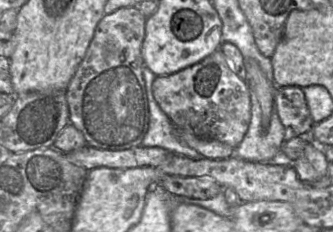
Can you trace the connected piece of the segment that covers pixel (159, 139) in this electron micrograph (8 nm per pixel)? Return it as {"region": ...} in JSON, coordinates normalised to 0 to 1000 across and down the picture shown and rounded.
{"region":[[[435,280],[426,297],[426,319],[447,453],[447,539],[420,629],[480,634],[517,664],[553,672],[577,690],[610,685],[610,672],[541,608],[529,573],[529,547],[468,440],[456,392],[468,323]]]}

